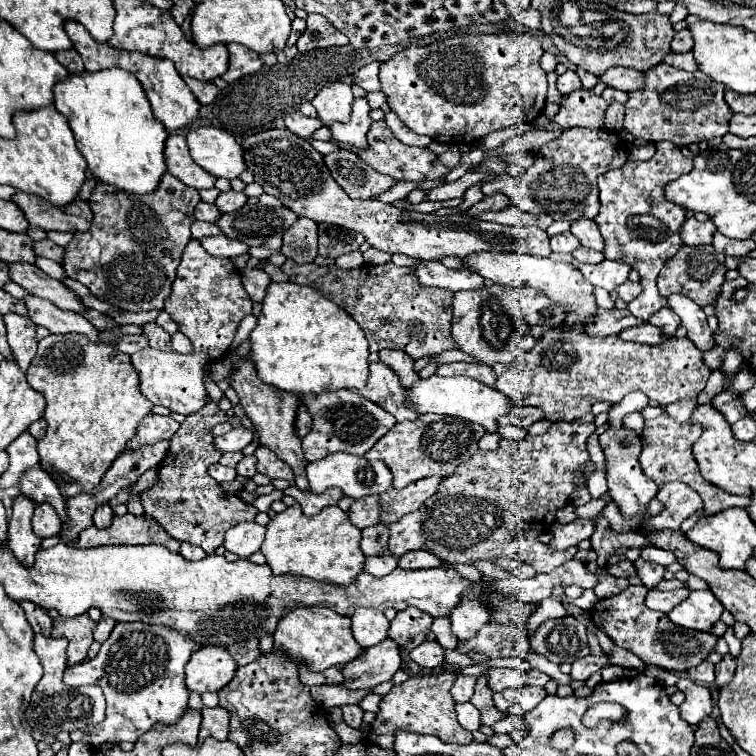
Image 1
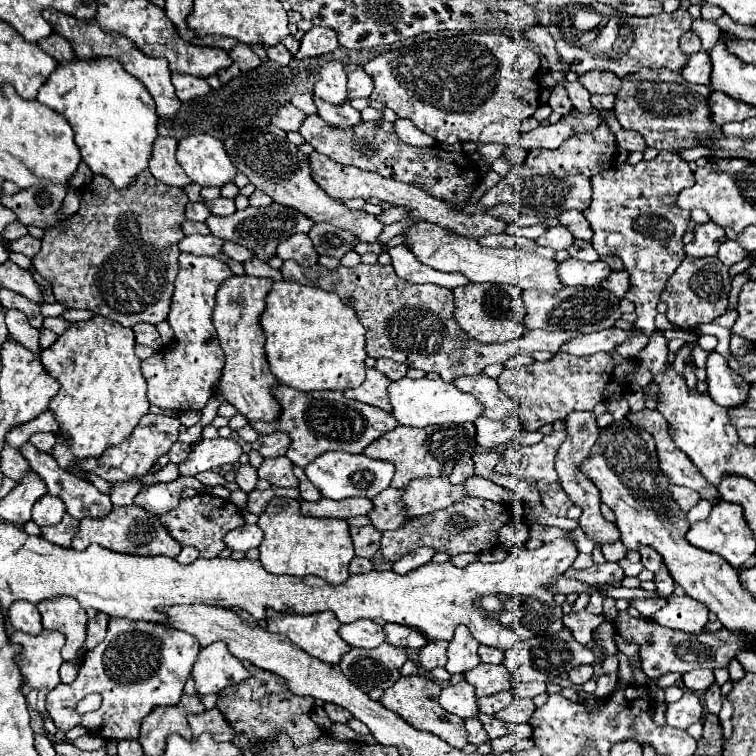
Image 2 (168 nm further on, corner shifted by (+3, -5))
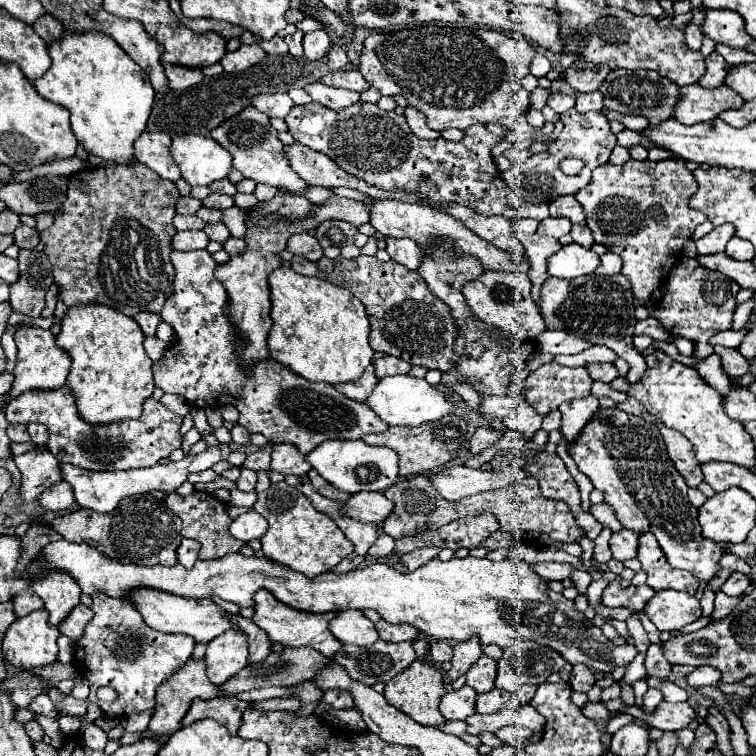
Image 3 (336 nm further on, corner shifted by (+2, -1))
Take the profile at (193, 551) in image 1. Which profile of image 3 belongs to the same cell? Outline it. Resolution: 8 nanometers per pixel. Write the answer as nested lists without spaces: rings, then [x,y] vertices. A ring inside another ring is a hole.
[[[183,539],[179,549],[177,549],[177,555],[179,555],[179,563],[185,567],[185,569],[191,569],[197,561],[197,553],[199,553],[199,543],[195,539]]]

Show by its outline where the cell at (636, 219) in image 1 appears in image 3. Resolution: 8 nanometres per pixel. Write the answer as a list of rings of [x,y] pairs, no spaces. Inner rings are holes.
[[[629,159],[623,165],[605,163],[593,171],[593,179],[585,189],[575,193],[575,199],[583,205],[587,213],[587,227],[591,229],[595,241],[605,245],[609,251],[617,253],[623,259],[621,273],[631,281],[633,295],[641,301],[649,301],[653,289],[661,287],[671,271],[671,267],[683,257],[683,245],[693,237],[693,231],[699,223],[705,223],[707,217],[689,207],[689,199],[697,191],[697,179],[685,167],[681,159],[667,159],[659,163],[635,161]]]

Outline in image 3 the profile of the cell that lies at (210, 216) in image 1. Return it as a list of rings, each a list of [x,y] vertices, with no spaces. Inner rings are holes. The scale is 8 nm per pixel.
[[[179,197],[175,203],[175,211],[181,215],[195,215],[195,211],[201,207],[203,203],[199,199],[193,197]]]

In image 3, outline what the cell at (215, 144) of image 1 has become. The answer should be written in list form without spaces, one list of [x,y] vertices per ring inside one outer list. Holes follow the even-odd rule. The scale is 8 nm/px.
[[[177,135],[173,137],[173,143],[169,147],[177,167],[181,169],[181,177],[193,187],[193,185],[211,185],[217,179],[225,179],[227,173],[231,171],[231,157],[225,149],[221,149],[221,145],[217,145],[217,141],[213,141],[211,137],[203,137],[203,135]]]

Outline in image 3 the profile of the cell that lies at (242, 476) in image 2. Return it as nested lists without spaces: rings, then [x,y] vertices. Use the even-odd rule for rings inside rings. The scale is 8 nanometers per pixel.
[[[241,469],[241,477],[237,479],[235,485],[239,491],[253,491],[255,483],[257,483],[257,473],[249,471],[249,469]]]

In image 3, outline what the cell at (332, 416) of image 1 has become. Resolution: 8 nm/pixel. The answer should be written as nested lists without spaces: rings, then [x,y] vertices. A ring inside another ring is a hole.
[[[205,249],[185,253],[171,251],[171,263],[175,267],[173,293],[169,295],[169,301],[165,301],[161,309],[161,319],[173,327],[173,331],[177,333],[177,341],[169,347],[169,351],[161,361],[153,363],[153,375],[157,387],[161,387],[165,393],[183,395],[191,407],[199,409],[235,405],[239,411],[239,425],[245,427],[249,433],[261,433],[269,439],[269,443],[293,443],[299,447],[299,453],[303,455],[311,453],[317,445],[321,445],[327,439],[361,439],[367,433],[383,433],[389,427],[365,403],[357,403],[345,397],[329,383],[307,381],[301,375],[293,373],[291,369],[277,363],[275,359],[265,359],[259,361],[259,365],[241,369],[237,357],[243,339],[237,335],[239,331],[229,319],[227,291],[213,275],[217,263]]]

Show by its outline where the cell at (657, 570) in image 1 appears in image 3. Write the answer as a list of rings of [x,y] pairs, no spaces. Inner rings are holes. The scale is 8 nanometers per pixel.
[[[621,529],[621,531],[613,533],[611,541],[609,541],[613,557],[619,561],[637,557],[637,539],[639,539],[639,535],[631,529]]]

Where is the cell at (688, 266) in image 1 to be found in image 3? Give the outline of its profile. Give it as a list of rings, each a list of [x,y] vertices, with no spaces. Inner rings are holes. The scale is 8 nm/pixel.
[[[681,257],[667,277],[667,291],[659,307],[653,309],[651,317],[655,317],[673,337],[685,337],[693,341],[695,357],[705,359],[707,355],[713,353],[713,347],[709,345],[709,337],[713,337],[719,331],[731,329],[733,311],[737,309],[735,297],[739,289],[741,287],[723,273],[701,269],[697,267],[695,259]]]

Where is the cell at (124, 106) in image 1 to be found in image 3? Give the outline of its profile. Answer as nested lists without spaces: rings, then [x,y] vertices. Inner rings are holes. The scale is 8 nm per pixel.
[[[65,31],[65,35],[49,45],[49,55],[53,59],[51,67],[41,79],[35,79],[33,85],[37,93],[53,103],[63,105],[71,113],[71,129],[77,141],[85,147],[87,153],[103,157],[115,163],[133,161],[133,141],[145,131],[151,107],[153,107],[153,87],[149,77],[141,67],[105,33],[87,33],[87,31]]]

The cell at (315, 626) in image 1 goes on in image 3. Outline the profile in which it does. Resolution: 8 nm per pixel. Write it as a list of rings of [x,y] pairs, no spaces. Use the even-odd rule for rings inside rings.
[[[259,589],[255,593],[255,607],[253,609],[255,609],[253,621],[263,631],[267,631],[271,643],[281,643],[281,645],[289,645],[289,647],[305,647],[305,645],[309,645],[309,647],[325,653],[327,657],[335,655],[341,649],[341,643],[331,635],[331,631],[327,627],[329,621],[335,617],[335,613],[305,613],[305,611],[293,609],[289,605],[285,607],[267,589]]]

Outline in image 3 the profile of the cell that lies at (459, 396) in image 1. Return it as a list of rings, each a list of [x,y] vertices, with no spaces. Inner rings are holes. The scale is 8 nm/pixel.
[[[393,375],[379,379],[373,393],[367,397],[365,405],[373,409],[375,415],[381,417],[387,425],[401,425],[401,427],[417,427],[425,421],[433,421],[443,415],[449,415],[455,409],[447,393],[435,389],[425,379],[417,379],[411,375]]]

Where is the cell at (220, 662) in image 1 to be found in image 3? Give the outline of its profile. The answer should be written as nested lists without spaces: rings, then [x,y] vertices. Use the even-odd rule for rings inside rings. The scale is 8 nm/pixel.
[[[229,629],[207,645],[207,675],[215,685],[223,685],[233,673],[247,665],[247,635],[241,629]]]

